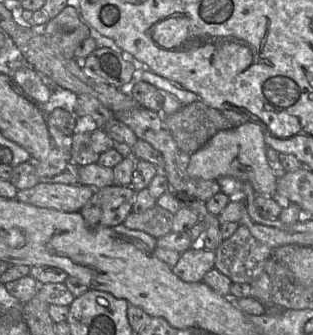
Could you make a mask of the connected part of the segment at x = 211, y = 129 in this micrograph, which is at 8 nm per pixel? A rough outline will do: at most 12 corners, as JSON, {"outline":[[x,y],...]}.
{"outline":[[201,100],[162,115],[180,150],[193,154],[219,131],[249,121]]}

